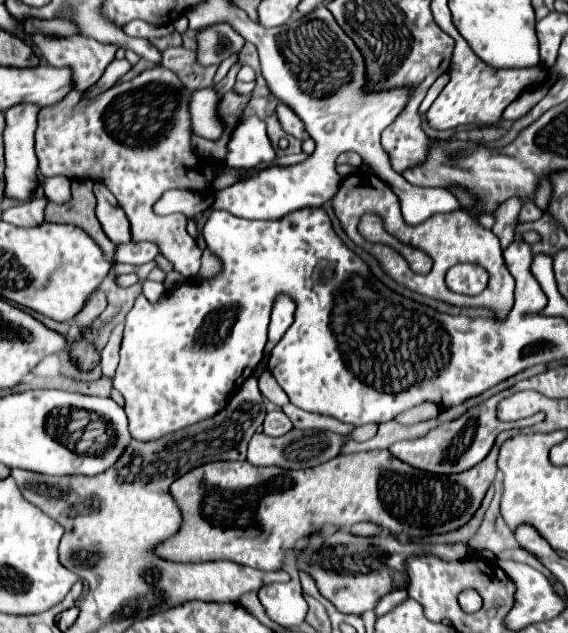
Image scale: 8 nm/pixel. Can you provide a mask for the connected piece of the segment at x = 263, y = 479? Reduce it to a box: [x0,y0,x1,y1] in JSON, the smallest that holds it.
[155,430,515,570]

